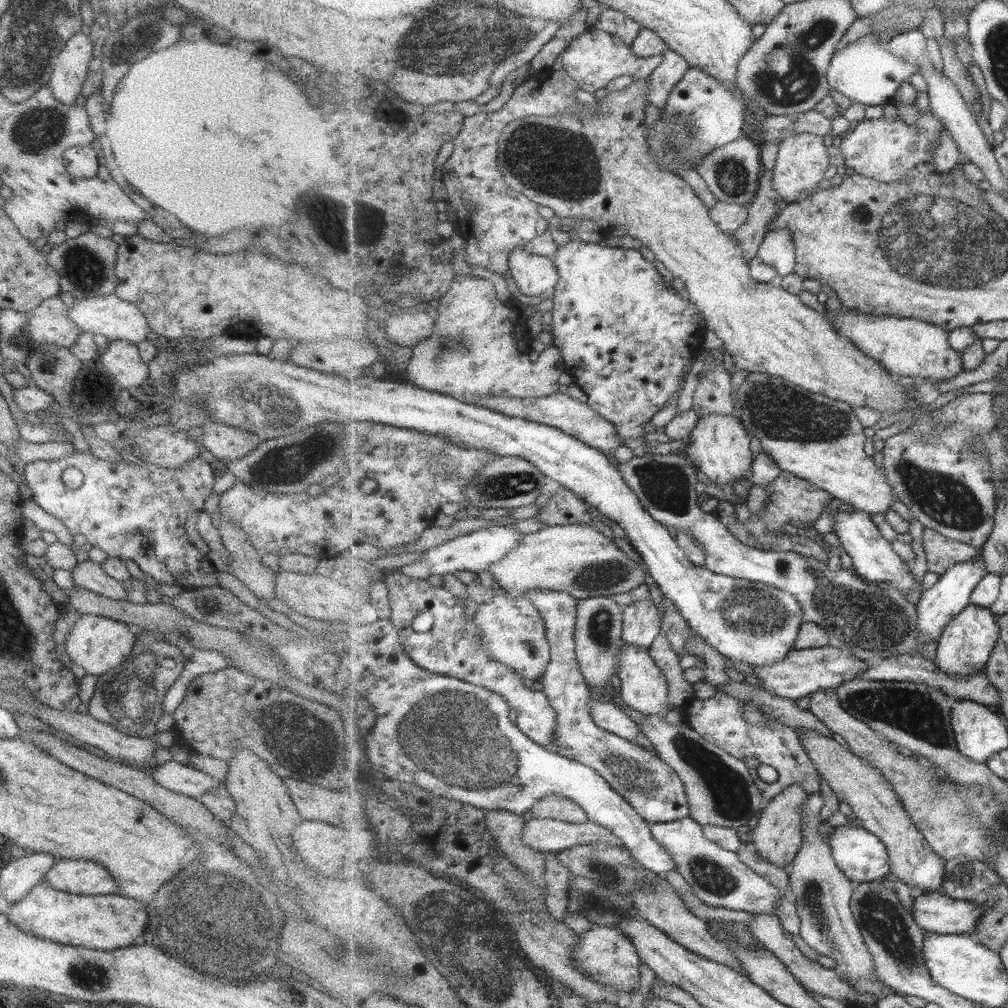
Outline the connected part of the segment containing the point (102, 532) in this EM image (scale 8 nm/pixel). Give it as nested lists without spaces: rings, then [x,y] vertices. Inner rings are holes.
[[[78,452],[59,460],[36,461],[27,464],[21,471],[32,493],[32,500],[47,514],[51,514],[63,523],[69,535],[81,534],[86,542],[105,552],[109,557],[132,560],[149,578],[157,583],[173,584],[183,587],[201,588],[218,585],[217,569],[208,561],[206,555],[199,552],[189,540],[184,530],[185,518],[190,510],[202,512],[205,498],[212,492],[214,471],[207,462],[192,458],[183,462],[175,470],[162,468],[148,463],[129,464],[129,462],[105,462],[89,452]],[[69,467],[76,468],[83,479],[75,489],[68,489],[61,481],[61,473]]]

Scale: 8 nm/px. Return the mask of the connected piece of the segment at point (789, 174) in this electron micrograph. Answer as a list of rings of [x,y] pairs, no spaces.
[[[810,132],[790,134],[779,143],[776,163],[773,167],[774,187],[785,200],[786,204],[797,203],[803,192],[817,192],[821,180],[825,179],[825,172],[829,170],[830,152],[826,137]]]

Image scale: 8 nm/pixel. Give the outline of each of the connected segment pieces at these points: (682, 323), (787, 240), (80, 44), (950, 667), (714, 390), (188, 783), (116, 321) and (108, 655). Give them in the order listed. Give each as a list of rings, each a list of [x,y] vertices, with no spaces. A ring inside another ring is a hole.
[[[571,240],[566,245],[560,245],[559,250],[555,256],[554,263],[557,267],[560,279],[554,288],[553,298],[553,328],[551,333],[554,335],[553,344],[559,348],[566,367],[566,371],[572,376],[573,382],[581,389],[588,397],[588,406],[591,406],[593,410],[597,411],[603,418],[608,419],[617,430],[617,435],[624,440],[624,445],[630,448],[633,457],[641,457],[650,455],[649,447],[646,447],[643,436],[646,436],[643,432],[643,426],[651,424],[651,418],[661,412],[661,409],[669,398],[675,394],[675,392],[681,390],[680,387],[684,386],[683,376],[689,372],[689,366],[691,366],[691,360],[695,358],[700,350],[703,350],[703,340],[701,335],[707,330],[706,321],[700,308],[689,299],[687,301],[681,298],[677,293],[671,292],[665,278],[659,274],[655,265],[645,258],[643,254],[639,252],[639,249],[611,247],[608,245],[601,246],[599,243],[586,243],[584,241]]]
[[[791,229],[770,230],[764,238],[758,257],[777,269],[780,276],[773,285],[779,285],[784,276],[794,272],[796,261],[796,242]]]
[[[73,33],[63,50],[52,59],[47,84],[57,102],[71,105],[80,94],[81,85],[91,62],[93,46],[90,38],[83,33]]]
[[[973,604],[953,618],[937,640],[938,657],[935,664],[939,670],[955,680],[967,680],[971,676],[986,672],[986,664],[1001,634],[997,619],[998,616],[991,609]]]
[[[715,364],[712,371],[699,378],[697,390],[694,392],[692,409],[697,411],[700,418],[709,414],[729,416],[735,409],[733,400],[733,386],[731,386],[731,373],[723,364]]]
[[[172,758],[161,765],[151,766],[151,770],[149,766],[147,774],[151,775],[155,784],[171,792],[193,798],[223,785],[223,781],[215,780],[212,776],[193,768],[193,766],[181,765]]]
[[[115,294],[80,298],[68,306],[70,319],[82,330],[93,334],[101,334],[109,341],[126,340],[130,343],[141,342],[150,333],[145,315],[134,305],[121,300]]]
[[[82,614],[69,629],[63,644],[64,650],[72,662],[84,668],[85,674],[99,677],[126,659],[135,639],[130,629],[124,622],[112,618]]]

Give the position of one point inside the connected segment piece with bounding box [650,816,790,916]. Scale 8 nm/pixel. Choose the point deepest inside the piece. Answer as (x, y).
(718, 877)

